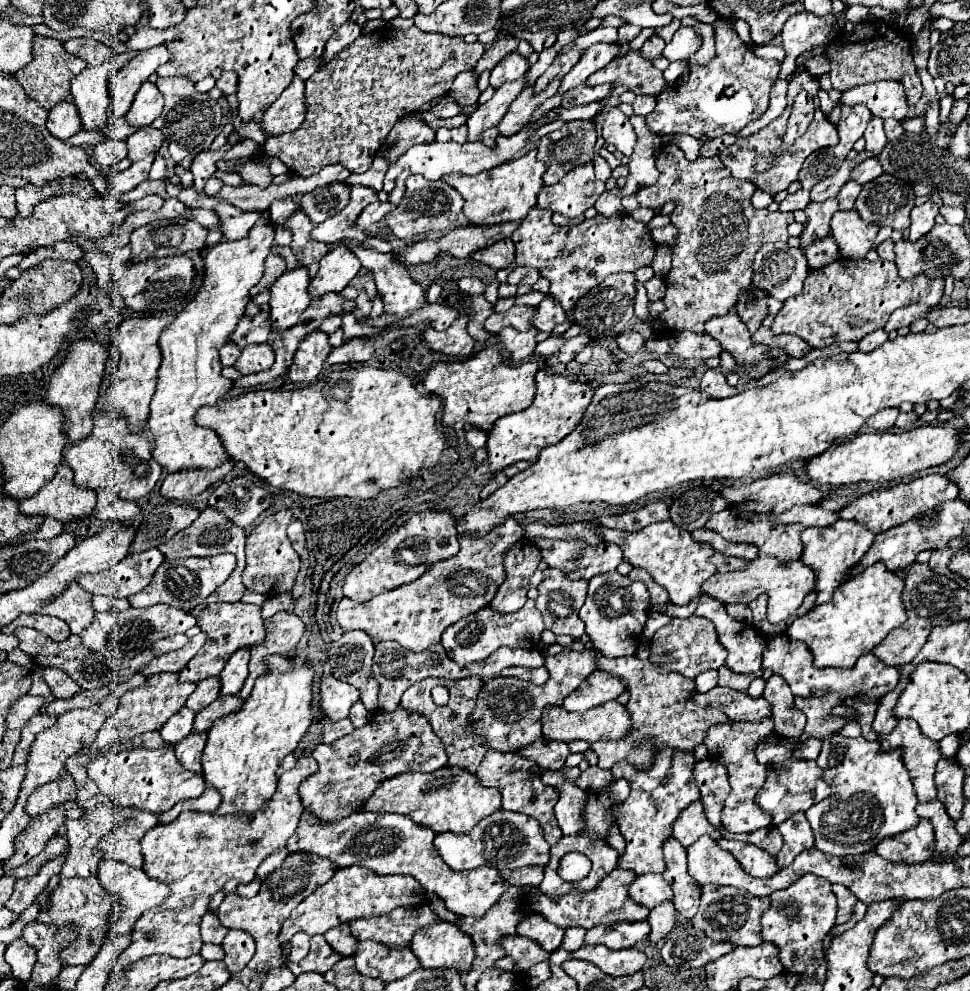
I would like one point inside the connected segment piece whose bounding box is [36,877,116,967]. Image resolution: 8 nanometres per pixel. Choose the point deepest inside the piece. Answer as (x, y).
(82, 903)

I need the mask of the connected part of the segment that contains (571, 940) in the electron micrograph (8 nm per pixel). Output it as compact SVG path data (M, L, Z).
M572 927L572 929L566 929L564 933L564 941L562 941L562 947L566 951L576 951L582 947L582 941L584 941L584 935L586 931L582 927Z

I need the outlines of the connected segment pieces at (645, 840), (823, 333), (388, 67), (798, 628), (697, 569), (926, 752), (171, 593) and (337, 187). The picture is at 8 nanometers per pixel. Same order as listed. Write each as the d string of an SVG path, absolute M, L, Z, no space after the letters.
M664 751L660 759L652 765L652 771L636 771L628 763L618 763L612 767L614 779L626 779L630 783L630 795L618 807L618 827L626 839L626 851L618 859L618 867L630 869L636 875L662 873L664 857L662 843L672 835L672 823L678 819L680 811L690 803L700 799L700 789L694 783L694 755L680 755L680 751Z
M838 259L822 269L814 269L808 273L804 281L804 289L798 295L786 299L784 307L774 317L772 333L798 335L810 347L828 347L840 341L860 341L864 335L876 329L882 329L890 313L900 307L906 307L912 303L922 303L928 307L938 305L942 299L942 289L944 289L944 279L928 279L926 275L916 275L916 279L900 279L896 273L896 265L890 261L880 259L876 263L870 263L868 259L858 259L858 261Z
M384 27L374 33L360 35L350 47L346 47L324 71L316 71L310 79L306 79L306 119L296 131L268 137L264 149L268 155L278 157L292 173L302 177L312 177L320 173L326 165L340 163L350 173L364 173L382 141L392 131L394 123L406 115L412 115L422 109L432 99L446 95L452 79L468 69L474 69L478 59L484 53L480 41L466 43L462 37L448 37L442 33L426 33L418 27L410 27L406 31Z
M876 563L864 573L840 583L830 603L818 605L806 615L796 617L786 635L808 645L816 667L854 667L860 655L870 653L890 629L904 623L906 611L900 599L902 589L904 581L896 573L890 573L884 563Z
M670 519L650 523L648 527L636 533L626 533L626 543L622 545L622 551L624 559L632 567L646 569L652 579L668 591L670 601L674 605L686 605L698 599L704 581L716 573L716 567L710 563L710 557L714 553L712 547L708 547L706 543L696 543L688 531L678 529Z
M900 719L896 729L882 739L882 749L902 747L902 761L910 773L916 795L920 803L932 801L936 795L932 771L936 769L936 761L942 757L938 743L920 733L920 727L912 719Z
M228 553L214 555L214 557L202 557L202 559L196 559L196 557L166 559L156 569L152 583L148 587L144 587L144 591L130 595L130 603L132 603L132 607L150 607L150 605L166 603L176 609L190 611L196 605L200 605L210 593L214 593L228 579L228 575L234 571L234 567L236 567L236 557L228 555Z
M330 183L316 187L312 193L306 193L300 199L300 207L310 217L312 223L322 223L328 217L340 213L350 199L350 187L346 183Z

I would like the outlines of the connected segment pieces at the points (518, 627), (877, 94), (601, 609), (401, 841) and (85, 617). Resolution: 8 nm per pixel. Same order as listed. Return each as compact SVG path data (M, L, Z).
M528 599L526 605L516 611L516 613L496 613L488 607L460 619L458 623L454 623L452 627L448 627L442 635L442 645L446 649L446 653L458 663L458 665L468 665L472 661L482 661L488 655L492 655L492 651L500 649L500 647L524 647L524 649L536 649L540 645L540 633L544 631L544 621L540 611L536 609L534 601Z
M876 81L842 91L840 105L864 105L874 117L880 119L904 119L910 107L904 99L904 87L896 81Z
M618 571L596 575L588 585L586 603L580 609L580 619L586 625L586 635L592 641L594 649L602 651L608 657L634 655L650 611L650 593L640 581L632 581Z
M356 811L348 819L334 825L316 823L312 815L302 815L300 825L292 839L288 839L288 851L308 851L324 859L330 859L338 867L360 865L378 875L412 875L426 891L438 895L446 907L460 915L484 915L510 883L492 867L476 867L472 871L452 871L434 847L436 833L396 813L366 813Z
M72 583L72 587L64 591L64 595L58 595L58 599L54 599L52 603L46 603L42 613L66 621L70 631L74 635L80 635L86 627L90 627L94 619L92 593L84 591L78 583Z

